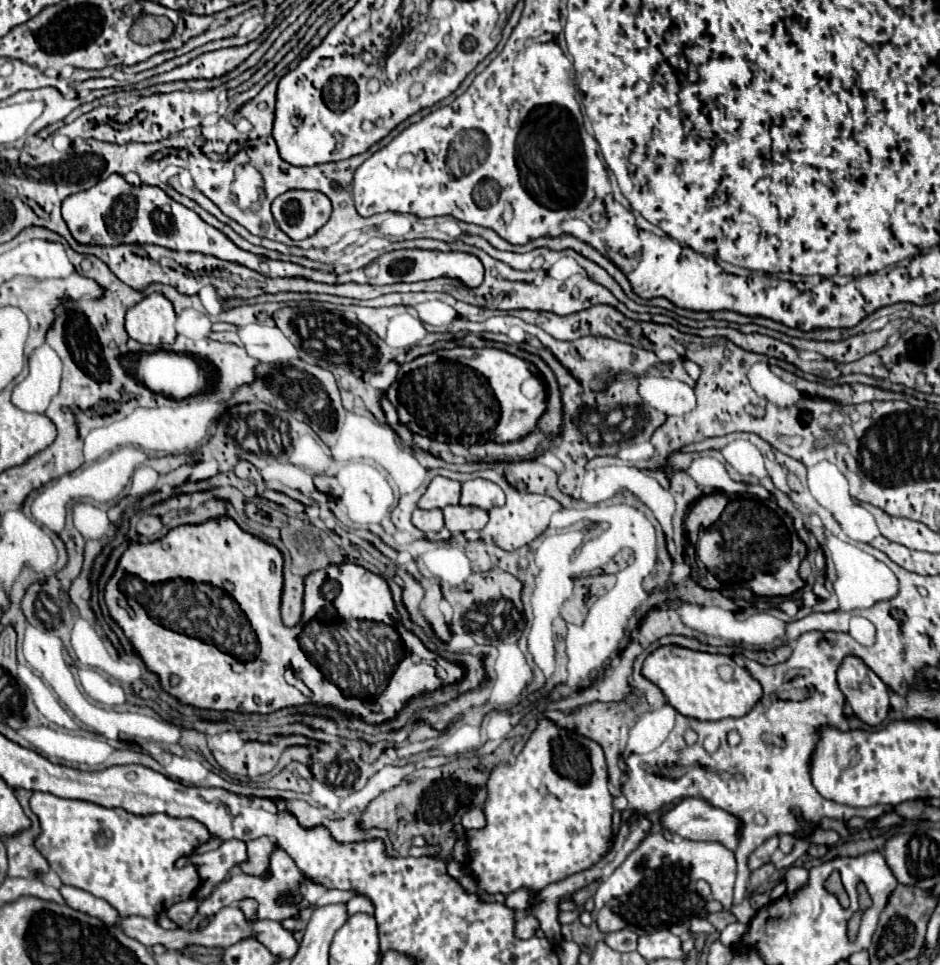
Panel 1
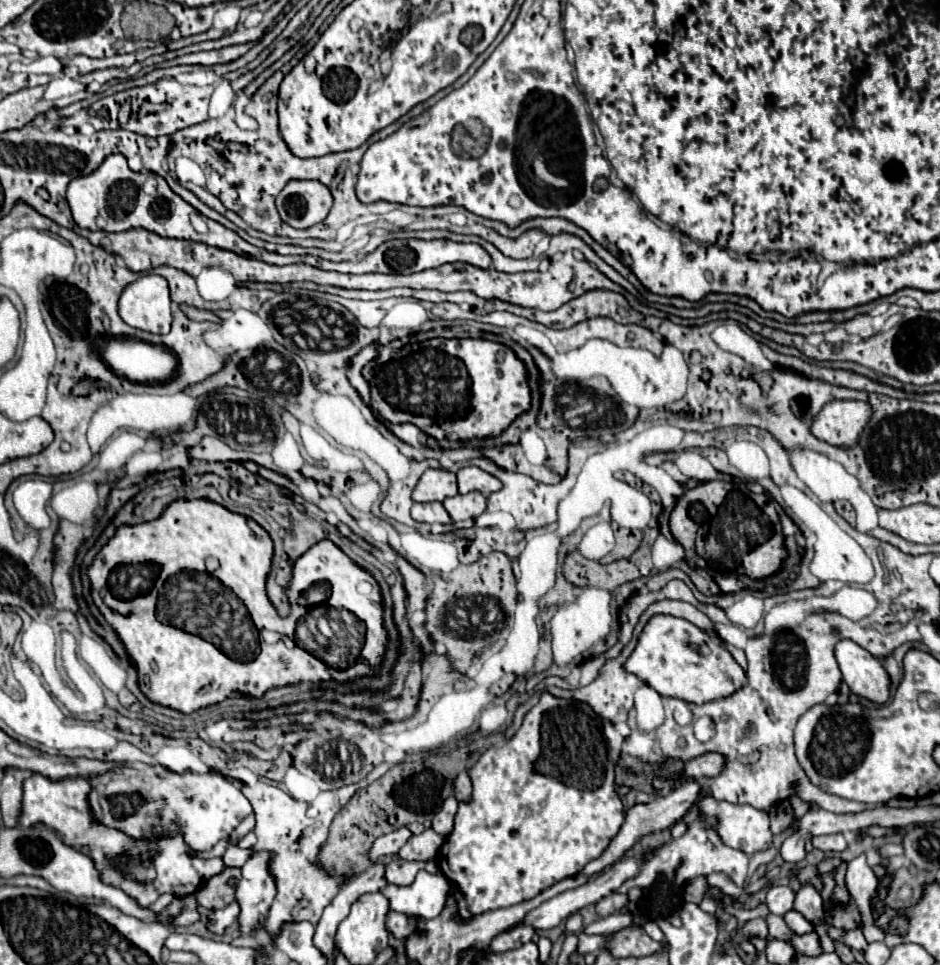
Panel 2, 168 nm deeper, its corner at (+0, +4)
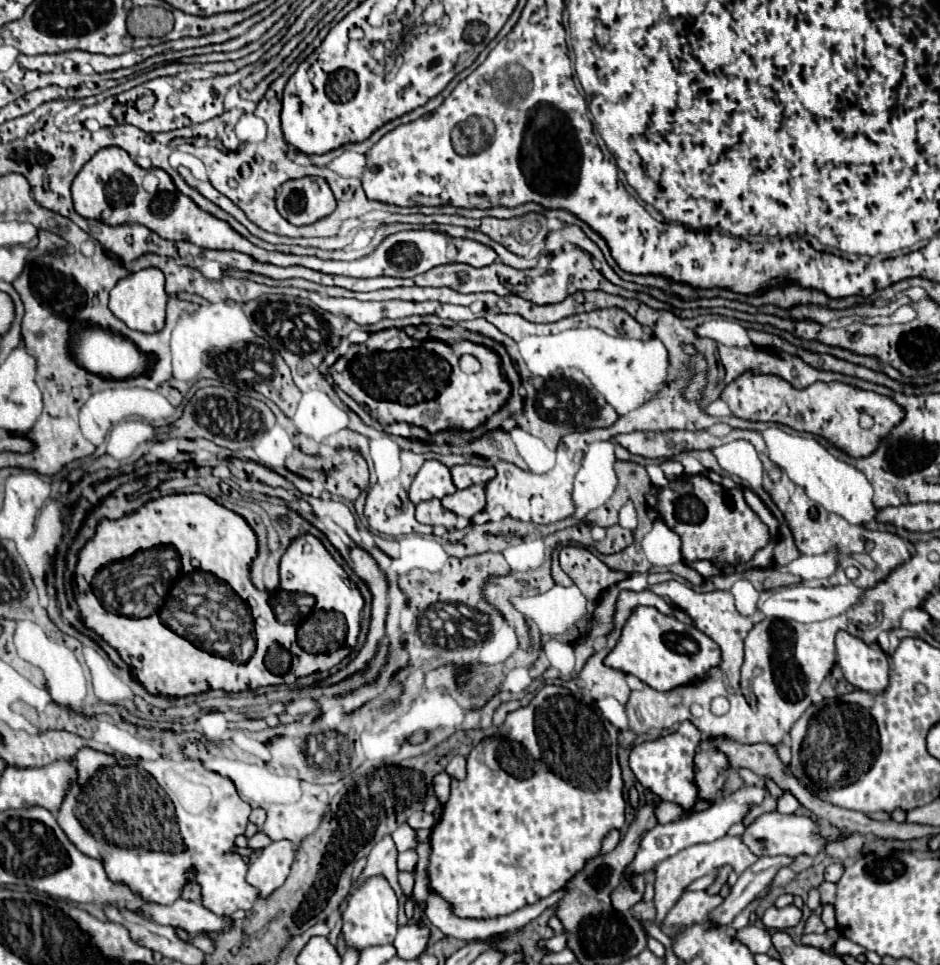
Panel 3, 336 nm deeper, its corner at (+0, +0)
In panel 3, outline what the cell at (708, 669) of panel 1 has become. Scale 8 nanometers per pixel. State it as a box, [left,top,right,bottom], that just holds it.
[606,608,722,692]

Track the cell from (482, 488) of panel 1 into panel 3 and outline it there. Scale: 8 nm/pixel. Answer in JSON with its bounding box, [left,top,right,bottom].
[450,466,494,490]

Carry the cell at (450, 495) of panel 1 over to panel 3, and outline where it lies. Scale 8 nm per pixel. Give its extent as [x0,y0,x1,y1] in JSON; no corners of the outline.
[408,460,456,504]

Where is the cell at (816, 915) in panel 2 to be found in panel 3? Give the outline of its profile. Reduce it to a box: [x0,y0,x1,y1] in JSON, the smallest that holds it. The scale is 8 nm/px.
[762,904,802,930]

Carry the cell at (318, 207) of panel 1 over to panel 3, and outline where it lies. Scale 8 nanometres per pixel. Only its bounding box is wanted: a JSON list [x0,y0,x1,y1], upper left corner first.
[276,178,336,226]

